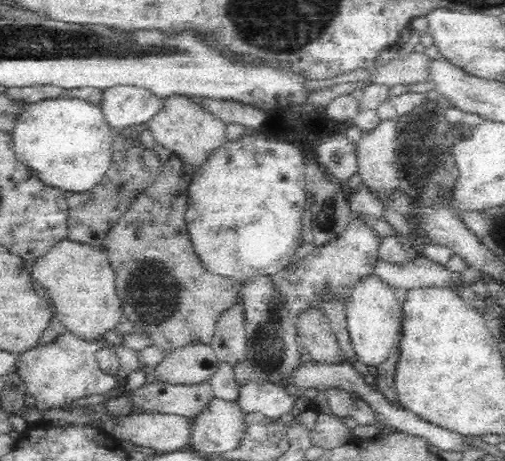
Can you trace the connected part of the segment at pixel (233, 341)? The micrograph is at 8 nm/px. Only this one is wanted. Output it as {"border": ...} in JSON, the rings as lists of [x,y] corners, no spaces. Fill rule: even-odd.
{"border":[[[242,300],[237,301],[216,323],[215,339],[210,347],[213,349],[218,364],[237,367],[247,359],[249,345],[245,323],[246,309]]]}

